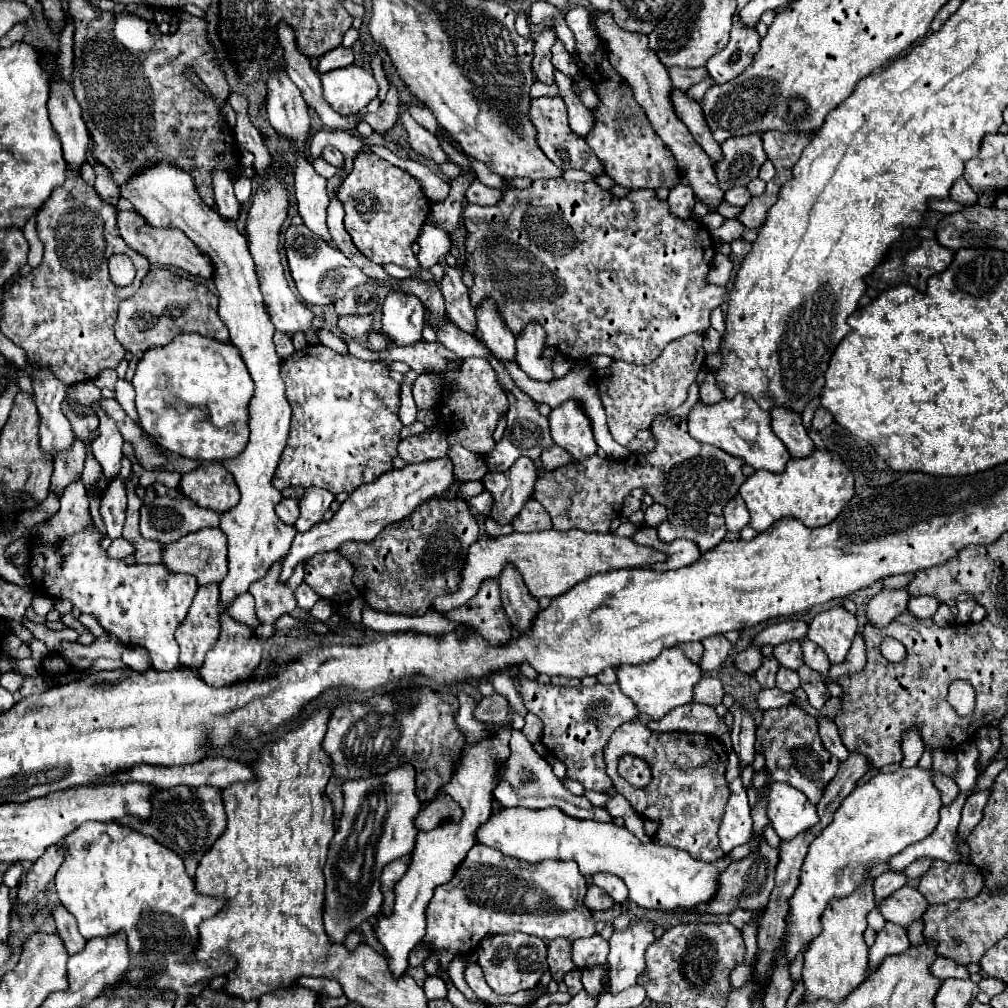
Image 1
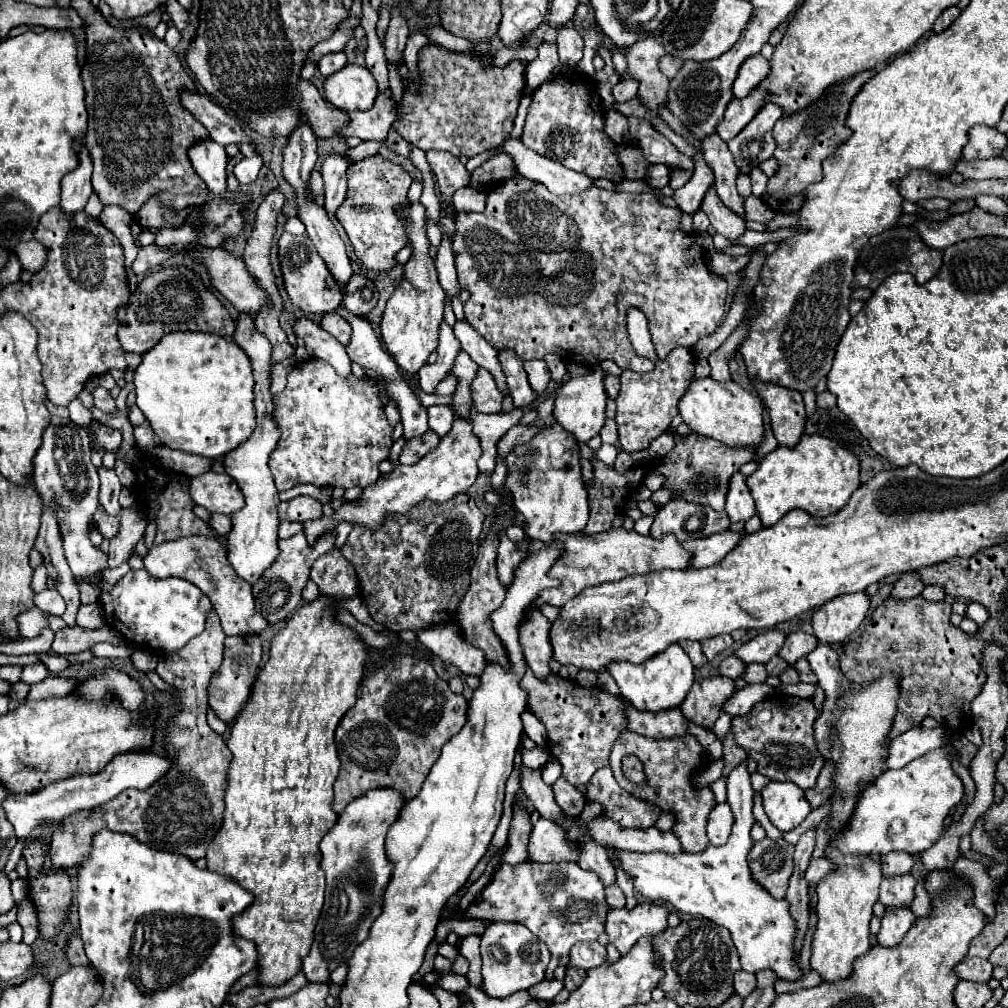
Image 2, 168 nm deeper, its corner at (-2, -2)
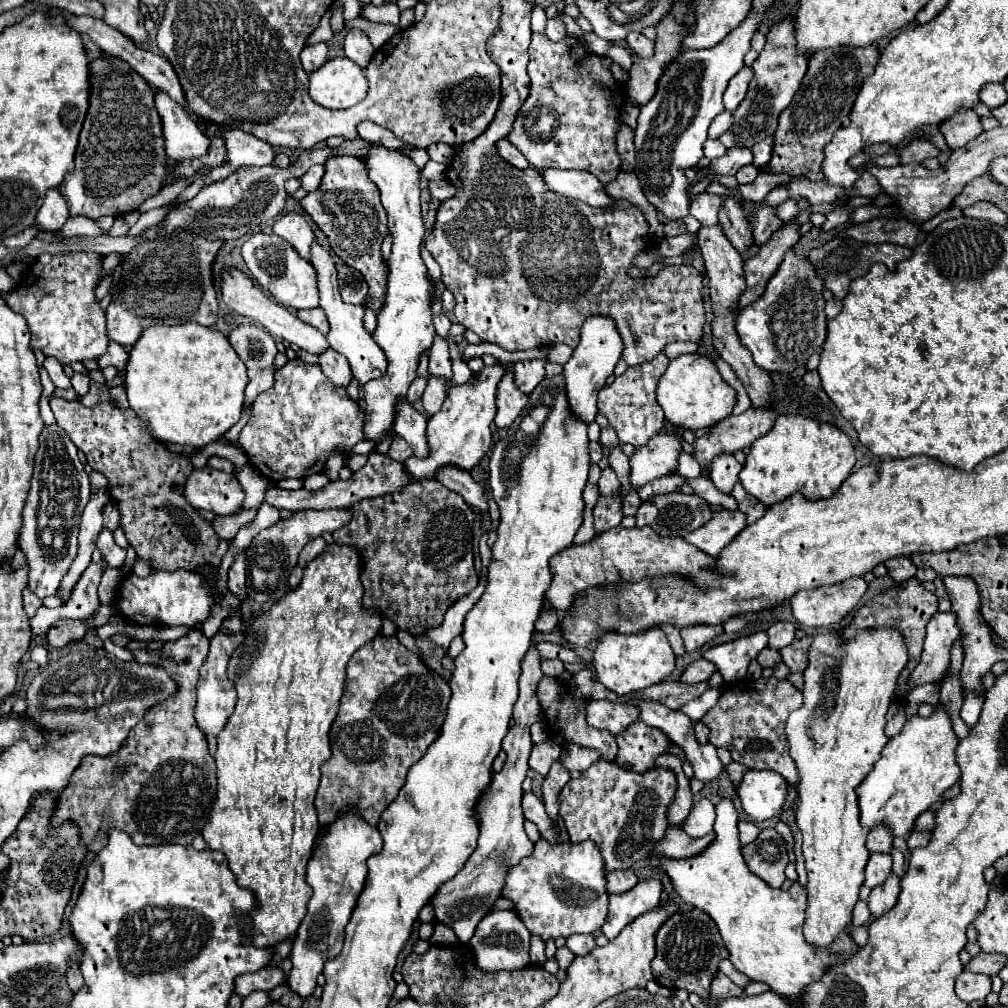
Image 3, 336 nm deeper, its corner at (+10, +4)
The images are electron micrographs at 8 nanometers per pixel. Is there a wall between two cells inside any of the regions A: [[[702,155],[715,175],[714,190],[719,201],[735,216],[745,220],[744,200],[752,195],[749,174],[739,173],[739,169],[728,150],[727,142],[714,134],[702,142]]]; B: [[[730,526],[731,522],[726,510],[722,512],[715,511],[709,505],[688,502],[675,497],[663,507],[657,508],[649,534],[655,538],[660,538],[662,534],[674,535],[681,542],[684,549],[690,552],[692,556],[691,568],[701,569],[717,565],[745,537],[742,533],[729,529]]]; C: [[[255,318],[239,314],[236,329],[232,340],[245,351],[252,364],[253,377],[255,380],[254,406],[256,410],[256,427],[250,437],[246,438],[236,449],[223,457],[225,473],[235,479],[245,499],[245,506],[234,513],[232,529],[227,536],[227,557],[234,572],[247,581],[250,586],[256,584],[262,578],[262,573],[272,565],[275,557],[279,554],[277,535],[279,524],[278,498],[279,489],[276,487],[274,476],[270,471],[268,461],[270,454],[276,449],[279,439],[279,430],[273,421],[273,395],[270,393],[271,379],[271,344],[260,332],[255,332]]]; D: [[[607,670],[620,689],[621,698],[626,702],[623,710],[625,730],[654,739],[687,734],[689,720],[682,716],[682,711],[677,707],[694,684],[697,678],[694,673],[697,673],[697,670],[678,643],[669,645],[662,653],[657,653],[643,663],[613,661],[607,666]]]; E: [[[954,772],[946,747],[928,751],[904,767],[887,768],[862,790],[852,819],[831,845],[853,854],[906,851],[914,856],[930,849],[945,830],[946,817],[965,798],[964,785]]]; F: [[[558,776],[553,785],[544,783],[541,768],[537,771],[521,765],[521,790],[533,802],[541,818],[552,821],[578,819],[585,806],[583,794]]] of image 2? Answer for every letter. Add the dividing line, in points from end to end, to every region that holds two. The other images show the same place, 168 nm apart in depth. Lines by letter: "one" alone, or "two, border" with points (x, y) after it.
A: two, border (738, 171), (735, 179), (736, 190), (744, 198)
B: two, border (728, 528), (708, 536), (690, 538), (681, 542)
C: one
D: two, border (626, 703), (628, 702), (635, 708), (645, 711), (661, 711), (664, 708), (676, 708)
E: one
F: two, border (551, 785), (553, 798), (557, 806), (570, 818)

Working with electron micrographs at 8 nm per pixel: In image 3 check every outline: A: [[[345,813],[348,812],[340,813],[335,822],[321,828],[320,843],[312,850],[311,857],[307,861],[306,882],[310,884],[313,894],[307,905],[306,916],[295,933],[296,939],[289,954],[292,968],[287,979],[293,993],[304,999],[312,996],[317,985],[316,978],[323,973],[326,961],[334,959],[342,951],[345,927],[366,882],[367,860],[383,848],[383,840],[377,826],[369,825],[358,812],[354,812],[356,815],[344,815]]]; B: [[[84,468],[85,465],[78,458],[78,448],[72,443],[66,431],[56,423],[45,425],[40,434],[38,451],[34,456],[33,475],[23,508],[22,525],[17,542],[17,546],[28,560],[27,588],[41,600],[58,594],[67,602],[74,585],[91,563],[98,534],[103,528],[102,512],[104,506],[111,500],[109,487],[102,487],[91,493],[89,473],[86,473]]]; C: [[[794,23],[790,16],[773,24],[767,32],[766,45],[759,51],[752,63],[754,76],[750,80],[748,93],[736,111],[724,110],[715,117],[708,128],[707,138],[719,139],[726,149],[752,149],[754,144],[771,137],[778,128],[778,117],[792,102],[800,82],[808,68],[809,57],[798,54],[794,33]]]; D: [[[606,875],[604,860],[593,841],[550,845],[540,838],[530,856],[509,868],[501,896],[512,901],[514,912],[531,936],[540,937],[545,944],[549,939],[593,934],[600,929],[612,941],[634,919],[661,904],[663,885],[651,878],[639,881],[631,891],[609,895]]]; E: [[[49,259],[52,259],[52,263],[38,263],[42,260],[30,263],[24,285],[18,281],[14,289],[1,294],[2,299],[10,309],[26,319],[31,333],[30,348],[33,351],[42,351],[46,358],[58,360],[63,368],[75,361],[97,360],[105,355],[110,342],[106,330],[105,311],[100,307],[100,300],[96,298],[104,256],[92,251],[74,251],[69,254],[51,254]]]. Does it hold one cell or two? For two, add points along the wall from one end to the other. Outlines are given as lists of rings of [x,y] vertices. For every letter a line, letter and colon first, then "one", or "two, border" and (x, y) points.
A: one
B: two, border (91, 493), (78, 521), (77, 553), (62, 577), (56, 591), (57, 593)
C: two, border (733, 112), (731, 125), (719, 138)
D: two, border (609, 895), (607, 898), (607, 913), (601, 928)
E: one

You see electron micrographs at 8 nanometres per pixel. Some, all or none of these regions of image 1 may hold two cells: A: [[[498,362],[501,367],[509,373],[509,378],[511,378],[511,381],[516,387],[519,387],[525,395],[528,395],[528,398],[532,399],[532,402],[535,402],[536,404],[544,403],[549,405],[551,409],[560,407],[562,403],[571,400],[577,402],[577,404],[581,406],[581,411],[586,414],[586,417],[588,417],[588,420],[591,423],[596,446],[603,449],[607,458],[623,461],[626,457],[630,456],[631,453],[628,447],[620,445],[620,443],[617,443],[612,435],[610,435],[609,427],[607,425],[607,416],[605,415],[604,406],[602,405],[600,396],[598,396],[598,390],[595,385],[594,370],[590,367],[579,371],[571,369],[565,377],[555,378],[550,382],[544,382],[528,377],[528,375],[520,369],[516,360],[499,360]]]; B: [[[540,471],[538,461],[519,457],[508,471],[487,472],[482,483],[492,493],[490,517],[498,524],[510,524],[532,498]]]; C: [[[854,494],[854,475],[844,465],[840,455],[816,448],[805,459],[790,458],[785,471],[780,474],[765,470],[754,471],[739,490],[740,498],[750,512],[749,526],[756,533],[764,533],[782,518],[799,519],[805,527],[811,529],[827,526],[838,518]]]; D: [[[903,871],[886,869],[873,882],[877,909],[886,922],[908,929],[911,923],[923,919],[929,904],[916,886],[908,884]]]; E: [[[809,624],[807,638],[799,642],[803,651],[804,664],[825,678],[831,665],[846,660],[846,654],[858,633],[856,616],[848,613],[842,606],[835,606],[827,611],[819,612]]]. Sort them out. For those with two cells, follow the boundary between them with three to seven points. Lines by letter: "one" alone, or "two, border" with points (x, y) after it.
A: one
B: one
C: one
D: two, border (907, 884), (890, 894), (878, 905)
E: two, border (807, 638), (820, 649), (831, 664)

